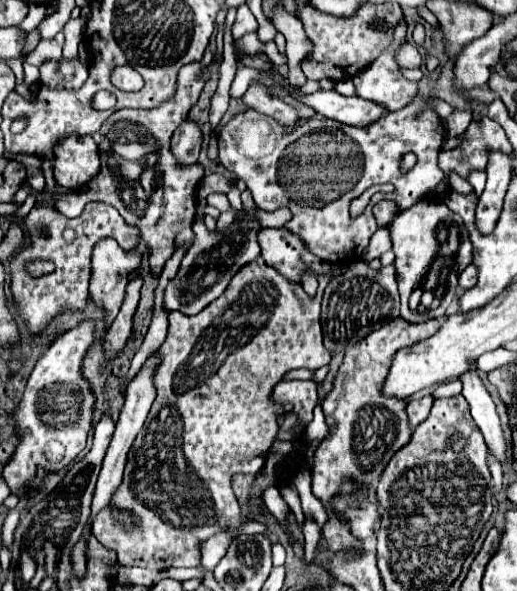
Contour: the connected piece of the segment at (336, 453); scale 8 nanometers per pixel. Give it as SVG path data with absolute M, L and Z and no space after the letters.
M398 318L390 324L374 330L366 340L354 344L344 356L344 362L338 370L334 380L334 388L322 404L326 424L330 426L330 434L320 442L318 452L314 454L314 468L312 468L312 492L324 504L328 512L328 522L324 524L324 542L330 552L344 552L354 550L362 552L364 544L350 532L350 524L342 522L334 516L332 500L342 490L344 480L352 480L360 486L366 486L372 494L376 488L376 480L384 472L390 458L404 448L412 438L412 428L406 414L406 400L396 396L384 396L382 384L388 376L392 366L392 358L398 350L410 348L440 330L440 320L428 320L426 324L406 324L406 320Z

